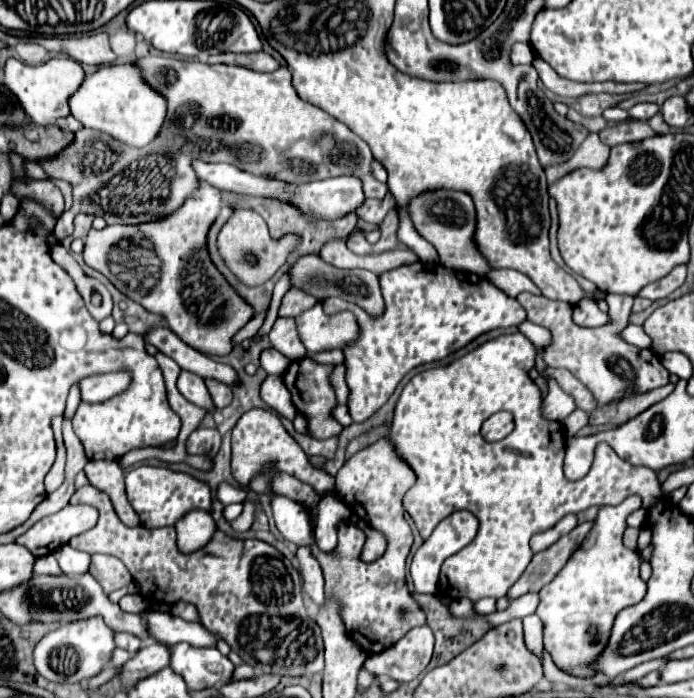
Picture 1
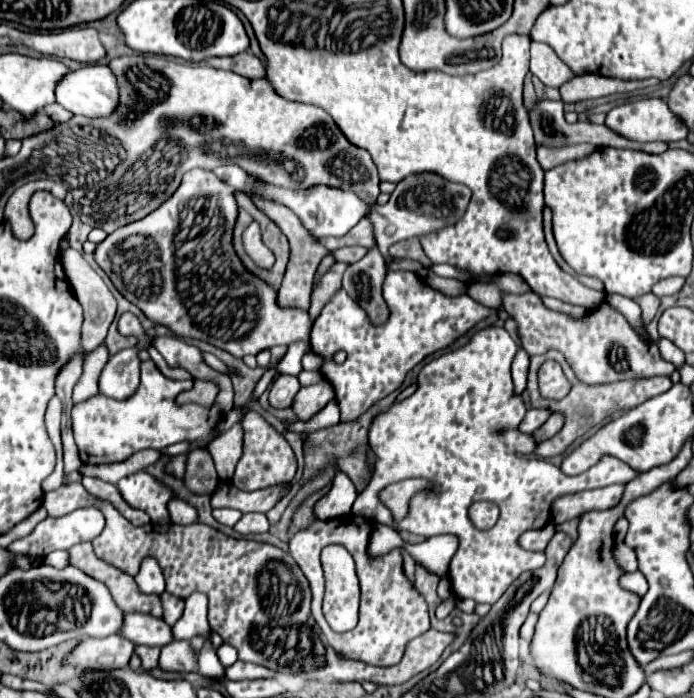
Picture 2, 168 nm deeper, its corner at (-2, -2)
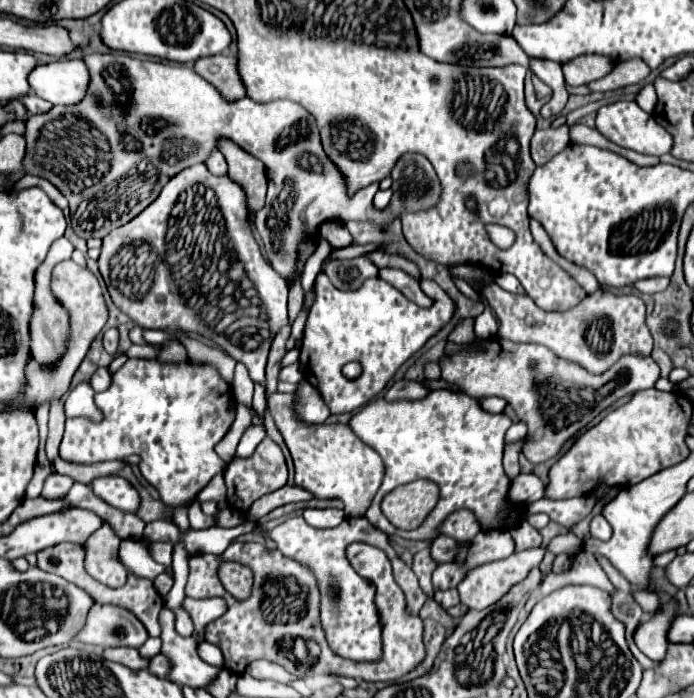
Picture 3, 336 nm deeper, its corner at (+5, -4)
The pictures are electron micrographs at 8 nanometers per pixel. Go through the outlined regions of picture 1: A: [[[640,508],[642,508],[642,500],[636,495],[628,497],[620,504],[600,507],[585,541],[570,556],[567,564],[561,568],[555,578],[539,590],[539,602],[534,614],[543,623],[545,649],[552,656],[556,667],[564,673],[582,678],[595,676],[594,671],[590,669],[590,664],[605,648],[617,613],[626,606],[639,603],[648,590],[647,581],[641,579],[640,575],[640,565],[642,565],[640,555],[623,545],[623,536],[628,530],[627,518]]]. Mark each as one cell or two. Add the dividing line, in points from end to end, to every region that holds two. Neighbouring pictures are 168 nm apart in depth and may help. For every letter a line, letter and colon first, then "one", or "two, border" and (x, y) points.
A: one

